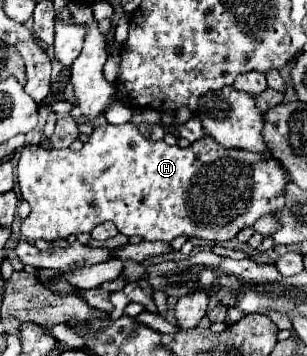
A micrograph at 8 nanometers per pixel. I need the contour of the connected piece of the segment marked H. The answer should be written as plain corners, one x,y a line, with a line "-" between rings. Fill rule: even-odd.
102,124
102,126
96,126
94,132
88,136
88,142
84,144
82,150
74,152
74,150
56,150
56,148
46,148
46,146
24,146
22,152
20,152
20,160
18,160
18,184
20,184
20,192
22,192
22,198
30,204
30,216
22,222
22,234
36,242
36,240
56,240
56,238
66,238
70,234
82,234
82,232
92,232
98,224
102,222
114,222
116,228
126,234
126,236
140,236
142,240
162,240
162,242
170,242
174,240
176,236
190,236
190,238
198,238
198,240
206,240
206,242
226,242
226,240
232,240
242,228
246,226
254,226
254,222
264,216
264,214
274,214
276,210
280,210
284,206
284,196
282,196
282,190
284,190
284,184
286,184
286,176
284,176
284,170
280,168
280,164
272,158
264,160
262,156
254,154
254,152
248,152
248,150
232,150
232,148
224,148
220,144
216,144
216,140
212,140
210,136
204,138
204,140
198,140
194,142
192,146
188,148
182,148
182,146
168,146
166,142
158,140
158,142
152,142
152,140
146,140
138,126
136,124
122,124
122,126
114,126
114,124

